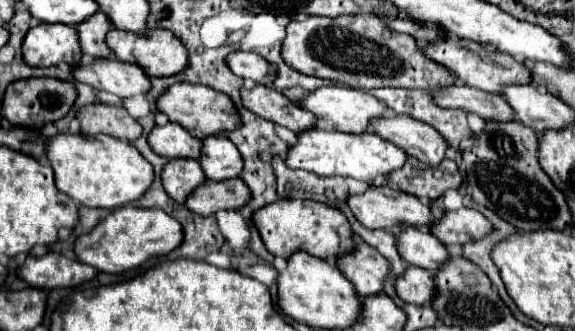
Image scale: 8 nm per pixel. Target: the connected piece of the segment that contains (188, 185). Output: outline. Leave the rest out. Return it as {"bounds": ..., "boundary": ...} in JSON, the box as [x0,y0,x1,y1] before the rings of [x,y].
{"bounds":[162,160,206,204],"boundary":[[[170,160],[162,172],[162,184],[178,204],[184,204],[192,190],[204,182],[206,176],[198,160]]]}

